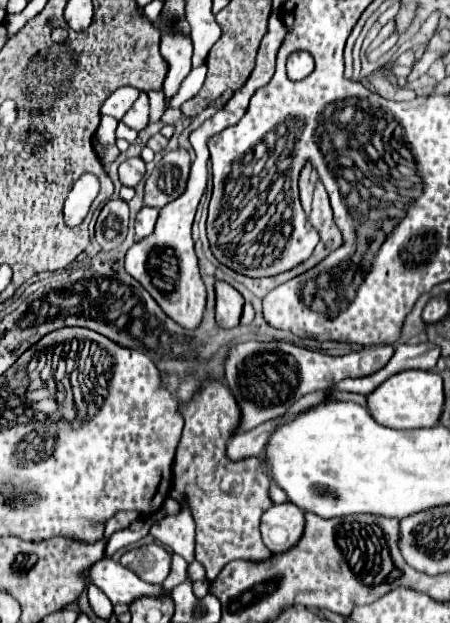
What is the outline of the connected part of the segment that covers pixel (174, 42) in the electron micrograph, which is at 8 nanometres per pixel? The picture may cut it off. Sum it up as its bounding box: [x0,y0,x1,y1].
[157,19,193,109]

